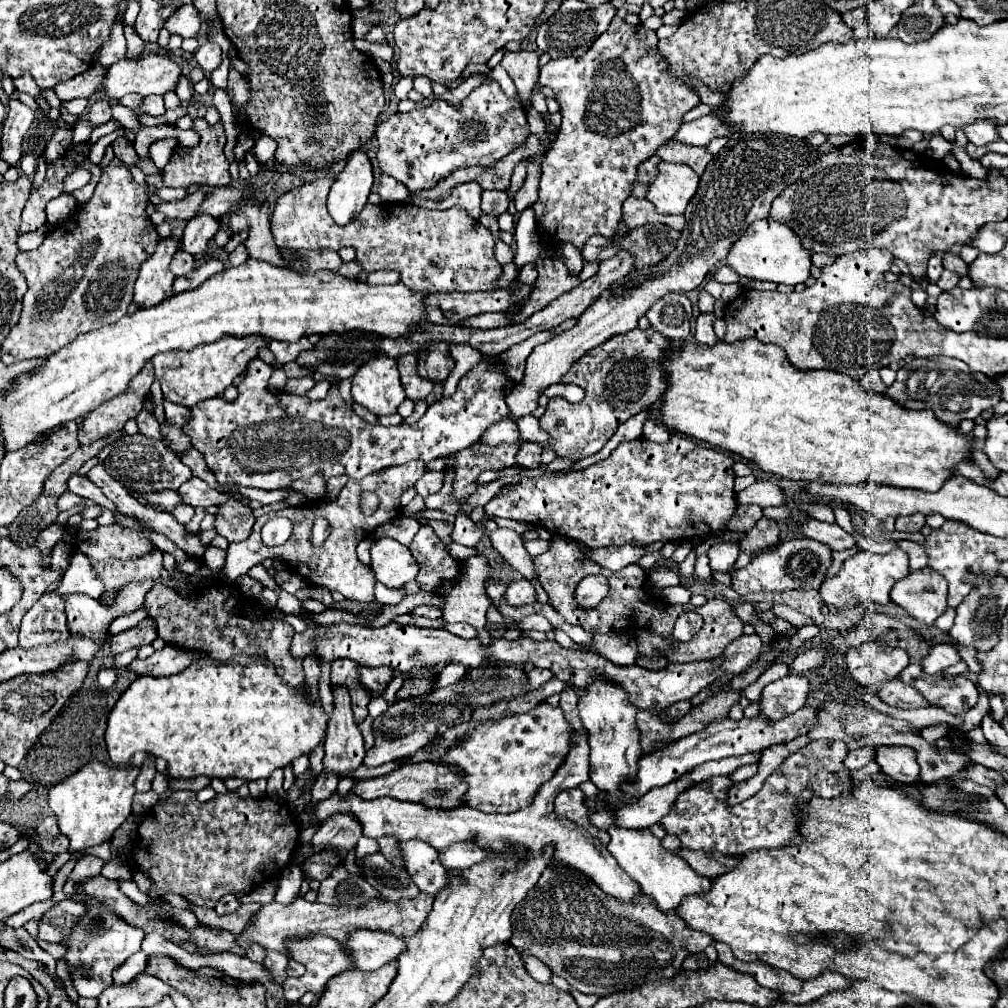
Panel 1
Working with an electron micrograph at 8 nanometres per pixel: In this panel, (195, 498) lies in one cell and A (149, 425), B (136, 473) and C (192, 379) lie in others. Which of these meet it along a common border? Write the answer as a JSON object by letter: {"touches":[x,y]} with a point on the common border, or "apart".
{"A":"apart","B":{"touches":[184,482]},"C":"apart"}

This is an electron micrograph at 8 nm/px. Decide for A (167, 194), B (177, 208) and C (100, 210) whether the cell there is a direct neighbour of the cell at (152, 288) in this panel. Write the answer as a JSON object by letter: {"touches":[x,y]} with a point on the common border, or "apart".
{"A":"apart","B":"apart","C":{"touches":[139,269]}}

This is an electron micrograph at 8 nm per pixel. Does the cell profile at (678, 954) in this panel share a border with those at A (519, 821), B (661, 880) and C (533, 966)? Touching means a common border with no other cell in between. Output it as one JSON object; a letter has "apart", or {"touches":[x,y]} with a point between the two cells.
{"A":{"touches":[597,883]},"B":{"touches":[656,904]},"C":{"touches":[538,960]}}

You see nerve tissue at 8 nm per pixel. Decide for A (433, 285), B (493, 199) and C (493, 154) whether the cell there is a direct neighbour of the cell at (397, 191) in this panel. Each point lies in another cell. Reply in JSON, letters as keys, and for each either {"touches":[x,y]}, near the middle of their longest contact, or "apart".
{"A":{"touches":[392,201]},"B":"apart","C":{"touches":[399,182]}}

